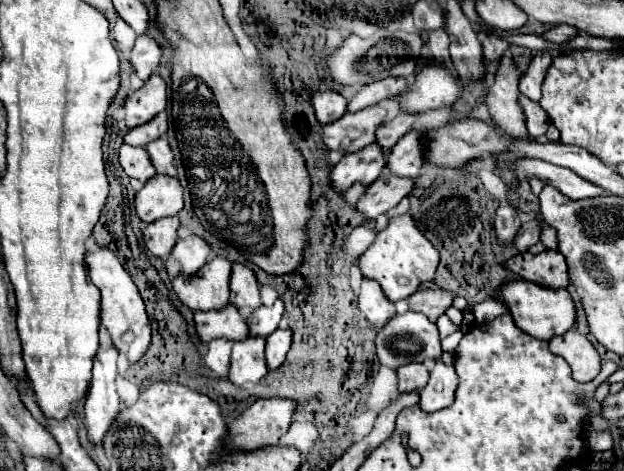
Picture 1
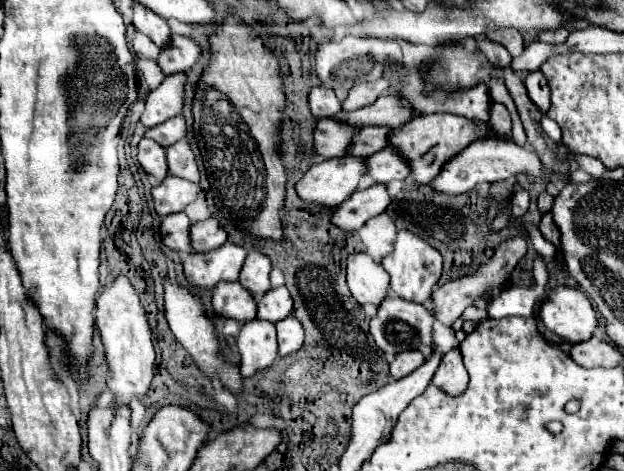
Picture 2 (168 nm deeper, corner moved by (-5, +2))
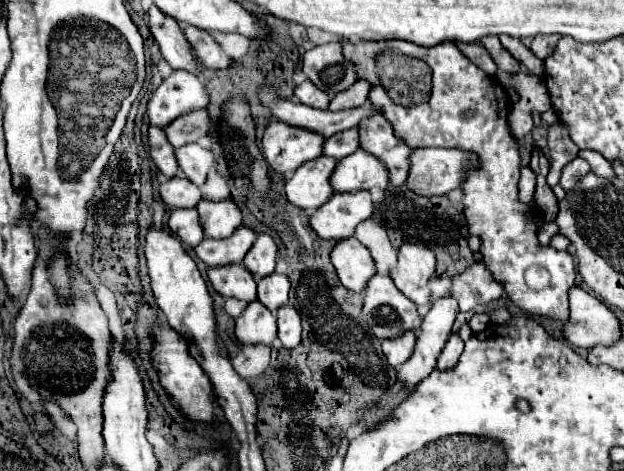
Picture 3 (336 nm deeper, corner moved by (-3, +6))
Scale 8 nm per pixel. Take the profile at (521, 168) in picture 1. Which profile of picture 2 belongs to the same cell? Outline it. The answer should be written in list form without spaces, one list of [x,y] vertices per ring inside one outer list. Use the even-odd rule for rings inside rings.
[[[488,138],[488,140],[476,140],[472,144],[468,144],[466,150],[458,152],[458,156],[450,158],[442,170],[438,172],[438,176],[430,182],[430,186],[438,192],[446,192],[450,196],[456,194],[464,194],[472,188],[476,188],[482,182],[496,182],[496,180],[504,180],[516,174],[532,174],[532,176],[542,176],[548,174],[548,170],[544,170],[540,158],[524,146],[514,144],[510,138]]]

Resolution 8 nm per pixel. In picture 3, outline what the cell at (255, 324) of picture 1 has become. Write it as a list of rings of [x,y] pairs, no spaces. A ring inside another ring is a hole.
[[[272,274],[258,280],[258,300],[274,314],[278,308],[288,304],[290,280],[284,274]]]

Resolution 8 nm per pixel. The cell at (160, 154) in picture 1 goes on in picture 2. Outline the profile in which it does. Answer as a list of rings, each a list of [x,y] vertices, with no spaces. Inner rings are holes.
[[[182,140],[182,142],[166,148],[166,152],[168,152],[168,170],[170,170],[170,174],[198,184],[198,180],[200,180],[198,164],[196,164],[196,156],[194,156],[190,144],[186,140]]]

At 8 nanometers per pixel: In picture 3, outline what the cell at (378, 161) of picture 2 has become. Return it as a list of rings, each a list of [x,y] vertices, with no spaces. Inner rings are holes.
[[[356,150],[352,156],[338,162],[332,176],[332,186],[336,192],[356,192],[370,190],[374,186],[388,186],[388,168],[370,152]]]

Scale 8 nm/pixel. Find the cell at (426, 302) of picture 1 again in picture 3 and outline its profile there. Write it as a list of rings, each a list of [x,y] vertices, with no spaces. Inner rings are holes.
[[[474,262],[462,274],[452,278],[450,296],[456,298],[458,308],[462,312],[472,310],[478,304],[488,304],[500,298],[504,292],[504,284],[494,280],[492,272],[488,272],[484,262]]]

